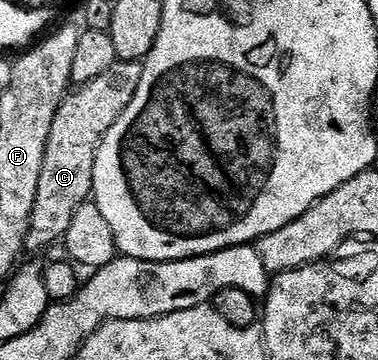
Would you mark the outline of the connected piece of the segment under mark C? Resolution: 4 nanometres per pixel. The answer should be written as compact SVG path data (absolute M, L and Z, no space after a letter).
M121 60L110 66L98 78L90 82L73 87L58 106L58 114L54 114L54 126L50 126L50 138L46 142L46 154L42 158L42 174L38 178L38 192L34 198L34 208L30 214L28 237L24 240L24 247L30 253L40 252L52 243L63 241L64 235L70 230L70 218L74 218L74 210L85 203L92 196L94 182L94 162L104 141L104 135L118 122L118 118L130 106L134 94L138 90L138 82L142 82L143 63L138 60Z

